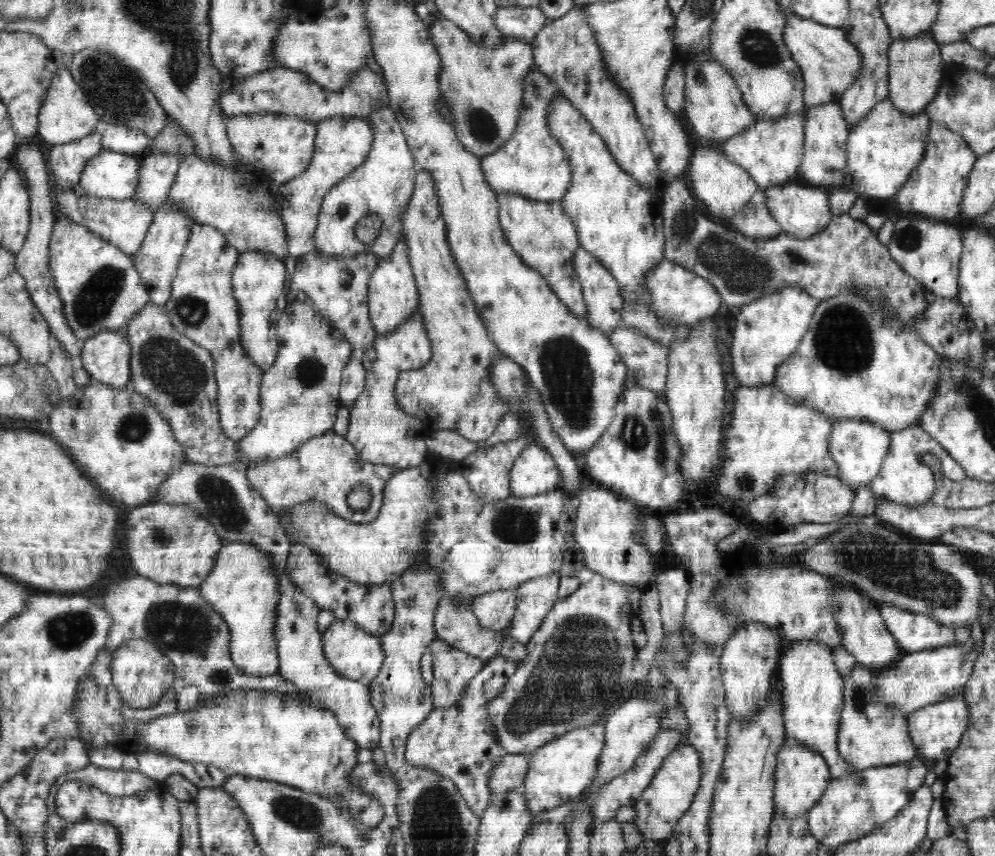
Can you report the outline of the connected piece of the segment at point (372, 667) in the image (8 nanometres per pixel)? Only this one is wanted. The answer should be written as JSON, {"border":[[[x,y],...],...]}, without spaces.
{"border":[[[336,619],[327,629],[322,633],[324,656],[328,659],[328,663],[334,666],[336,673],[352,680],[360,681],[362,684],[370,684],[380,668],[382,662],[386,658],[383,645],[377,636],[366,632],[358,623],[350,619]]]}

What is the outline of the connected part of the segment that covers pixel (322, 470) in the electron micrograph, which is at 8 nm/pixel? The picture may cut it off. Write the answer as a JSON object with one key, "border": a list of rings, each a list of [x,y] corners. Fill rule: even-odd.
{"border":[[[329,431],[302,443],[286,456],[249,464],[247,477],[250,484],[268,502],[270,509],[277,514],[288,514],[292,508],[307,503],[322,503],[338,516],[353,523],[369,523],[379,515],[384,486],[399,469],[394,465],[377,465],[362,460],[345,436]],[[359,483],[366,484],[373,497],[370,507],[363,510],[352,509],[347,504],[348,495]]]}

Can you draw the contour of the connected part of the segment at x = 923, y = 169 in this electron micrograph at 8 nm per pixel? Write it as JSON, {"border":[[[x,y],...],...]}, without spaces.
{"border":[[[930,122],[928,142],[921,164],[912,171],[906,184],[894,194],[900,210],[918,212],[924,214],[924,218],[959,218],[968,176],[978,157],[962,135],[938,122]]]}

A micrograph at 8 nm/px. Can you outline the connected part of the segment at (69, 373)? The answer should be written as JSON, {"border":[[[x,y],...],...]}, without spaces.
{"border":[[[50,332],[52,338],[52,352],[50,360],[46,364],[50,370],[51,376],[58,383],[60,388],[60,400],[72,397],[79,390],[73,378],[72,359],[67,355],[67,352],[59,346],[57,341],[54,341],[54,336]]]}

